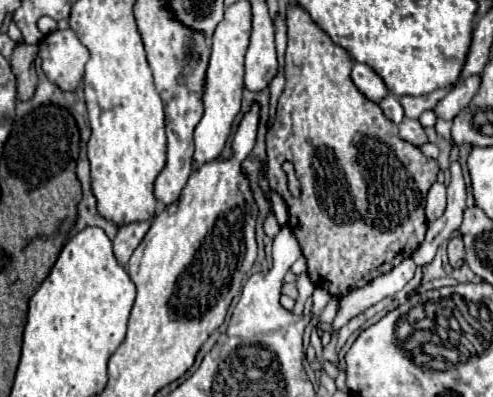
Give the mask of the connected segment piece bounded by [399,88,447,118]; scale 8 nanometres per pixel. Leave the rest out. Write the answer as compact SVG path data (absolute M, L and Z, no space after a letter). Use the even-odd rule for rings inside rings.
M441 88L441 90L435 90L435 92L425 94L425 96L403 96L399 102L401 102L407 118L419 118L421 112L435 108L435 104L437 104L445 94L447 94L447 88Z

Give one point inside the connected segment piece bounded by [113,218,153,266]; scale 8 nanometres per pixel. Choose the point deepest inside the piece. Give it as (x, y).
(128, 237)

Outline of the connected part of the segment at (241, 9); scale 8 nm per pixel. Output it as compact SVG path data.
M237 2L229 8L225 8L223 22L215 28L215 34L211 38L211 56L207 64L207 76L203 82L203 118L195 126L193 140L195 140L195 154L193 154L193 166L201 168L207 162L213 162L219 158L219 154L225 148L225 142L231 134L231 126L235 116L241 110L241 92L243 92L243 58L245 50L249 46L251 36L251 4L249 2Z

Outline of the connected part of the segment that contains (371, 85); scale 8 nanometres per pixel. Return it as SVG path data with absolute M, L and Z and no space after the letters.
M355 62L353 70L351 70L351 80L373 102L381 102L383 96L387 94L387 86L383 84L383 80L367 64Z

